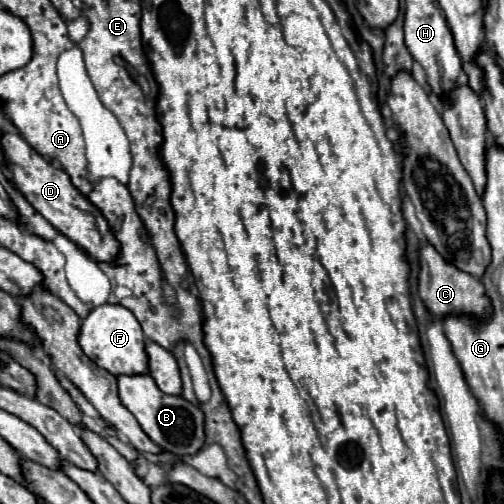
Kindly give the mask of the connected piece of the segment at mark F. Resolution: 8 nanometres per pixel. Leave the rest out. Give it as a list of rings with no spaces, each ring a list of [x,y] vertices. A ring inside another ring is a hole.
[[[103,304],[97,306],[83,322],[79,344],[83,352],[101,368],[111,372],[113,376],[133,376],[133,374],[149,374],[149,356],[145,352],[145,334],[141,324],[121,304]]]

